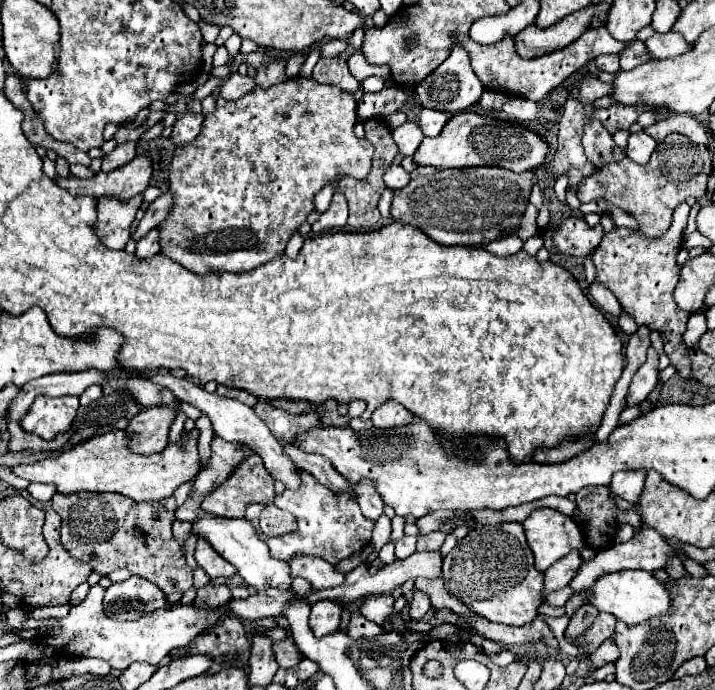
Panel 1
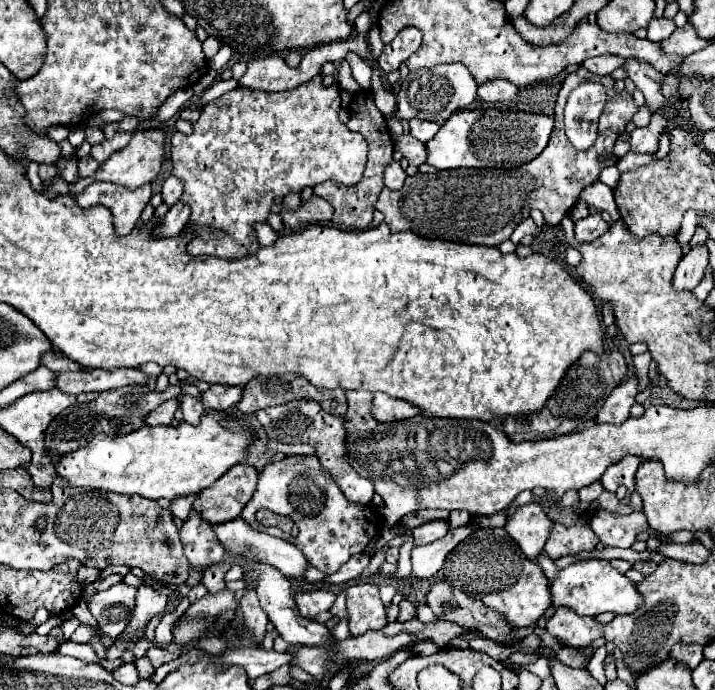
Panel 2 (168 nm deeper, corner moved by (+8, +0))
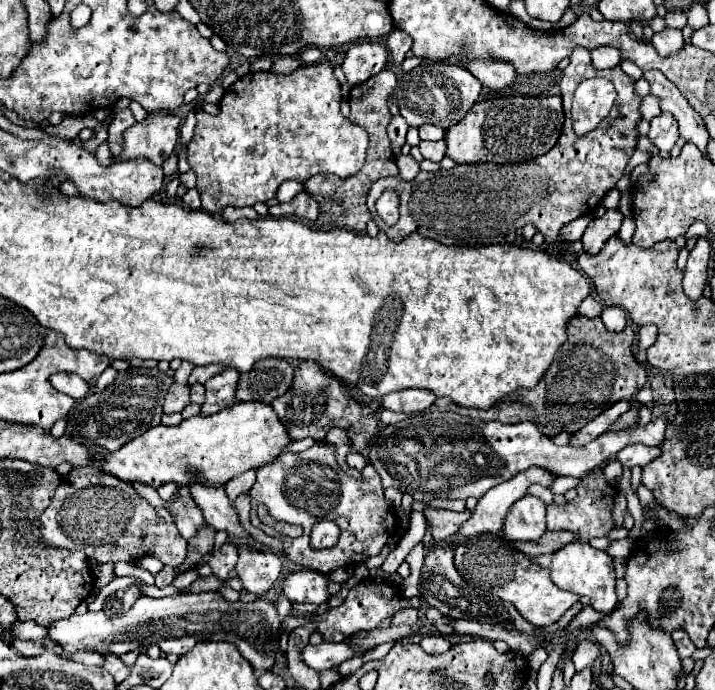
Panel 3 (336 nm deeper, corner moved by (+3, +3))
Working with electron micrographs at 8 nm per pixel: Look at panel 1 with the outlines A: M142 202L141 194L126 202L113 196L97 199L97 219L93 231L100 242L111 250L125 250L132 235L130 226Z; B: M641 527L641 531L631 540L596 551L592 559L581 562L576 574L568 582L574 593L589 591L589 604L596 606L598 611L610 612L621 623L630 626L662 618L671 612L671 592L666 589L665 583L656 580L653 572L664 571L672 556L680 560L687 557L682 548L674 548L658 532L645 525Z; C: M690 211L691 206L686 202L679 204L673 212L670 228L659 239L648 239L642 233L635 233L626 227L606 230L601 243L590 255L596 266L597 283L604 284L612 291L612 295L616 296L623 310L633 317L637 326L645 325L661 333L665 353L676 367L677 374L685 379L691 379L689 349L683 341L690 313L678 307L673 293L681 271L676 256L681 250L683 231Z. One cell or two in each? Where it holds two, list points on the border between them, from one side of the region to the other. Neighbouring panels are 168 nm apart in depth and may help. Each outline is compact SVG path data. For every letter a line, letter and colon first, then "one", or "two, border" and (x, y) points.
A: one
B: two, border (652, 573), (646, 569), (620, 569), (602, 575), (591, 586), (589, 591)
C: one

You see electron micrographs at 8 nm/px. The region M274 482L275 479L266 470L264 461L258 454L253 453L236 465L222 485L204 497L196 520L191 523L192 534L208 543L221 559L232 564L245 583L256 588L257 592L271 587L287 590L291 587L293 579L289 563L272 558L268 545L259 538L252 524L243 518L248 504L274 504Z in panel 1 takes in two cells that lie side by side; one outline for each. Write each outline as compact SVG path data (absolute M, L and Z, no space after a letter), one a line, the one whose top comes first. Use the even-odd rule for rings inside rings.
M253 453L236 465L236 468L228 475L228 478L222 485L204 497L201 509L209 512L210 515L242 518L245 515L248 504L259 503L263 506L274 504L274 482L275 479L266 470L264 461L260 459L258 454Z
M203 509L197 511L196 520L192 521L192 534L197 539L204 540L221 556L236 568L246 584L256 588L257 592L267 590L268 588L281 588L287 590L292 585L293 576L290 574L289 563L281 562L270 556L268 545L259 538L254 527L245 518L231 518L210 515Z

